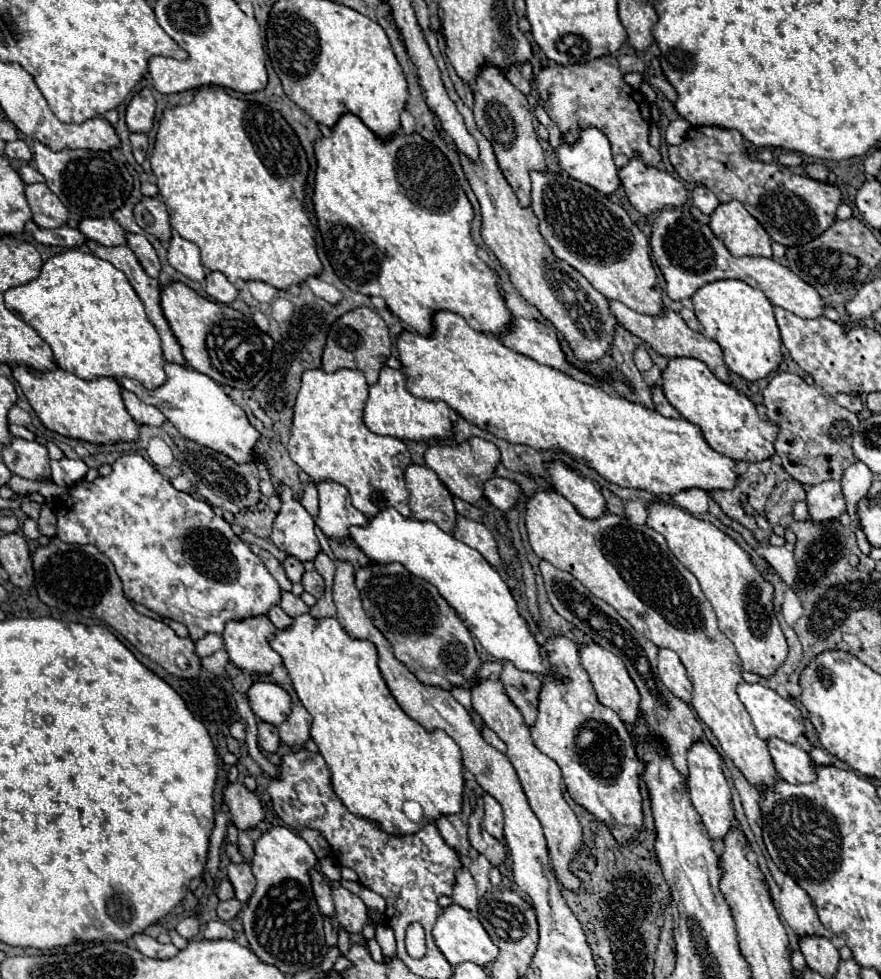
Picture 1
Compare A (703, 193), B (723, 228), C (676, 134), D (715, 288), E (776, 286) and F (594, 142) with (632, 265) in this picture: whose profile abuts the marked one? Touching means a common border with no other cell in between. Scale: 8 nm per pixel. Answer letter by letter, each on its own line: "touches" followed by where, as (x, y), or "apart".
A: apart
B: apart
C: apart
D: apart
E: touches (650, 249)
F: touches (585, 183)

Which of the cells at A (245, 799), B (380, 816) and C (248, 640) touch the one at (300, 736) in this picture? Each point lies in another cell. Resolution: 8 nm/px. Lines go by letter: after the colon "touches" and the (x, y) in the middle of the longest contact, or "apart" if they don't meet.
A: apart
B: touches (310, 715)
C: apart

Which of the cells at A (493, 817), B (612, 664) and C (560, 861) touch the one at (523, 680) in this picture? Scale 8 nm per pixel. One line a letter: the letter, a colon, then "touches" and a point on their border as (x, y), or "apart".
A: apart
B: apart
C: touches (513, 703)

